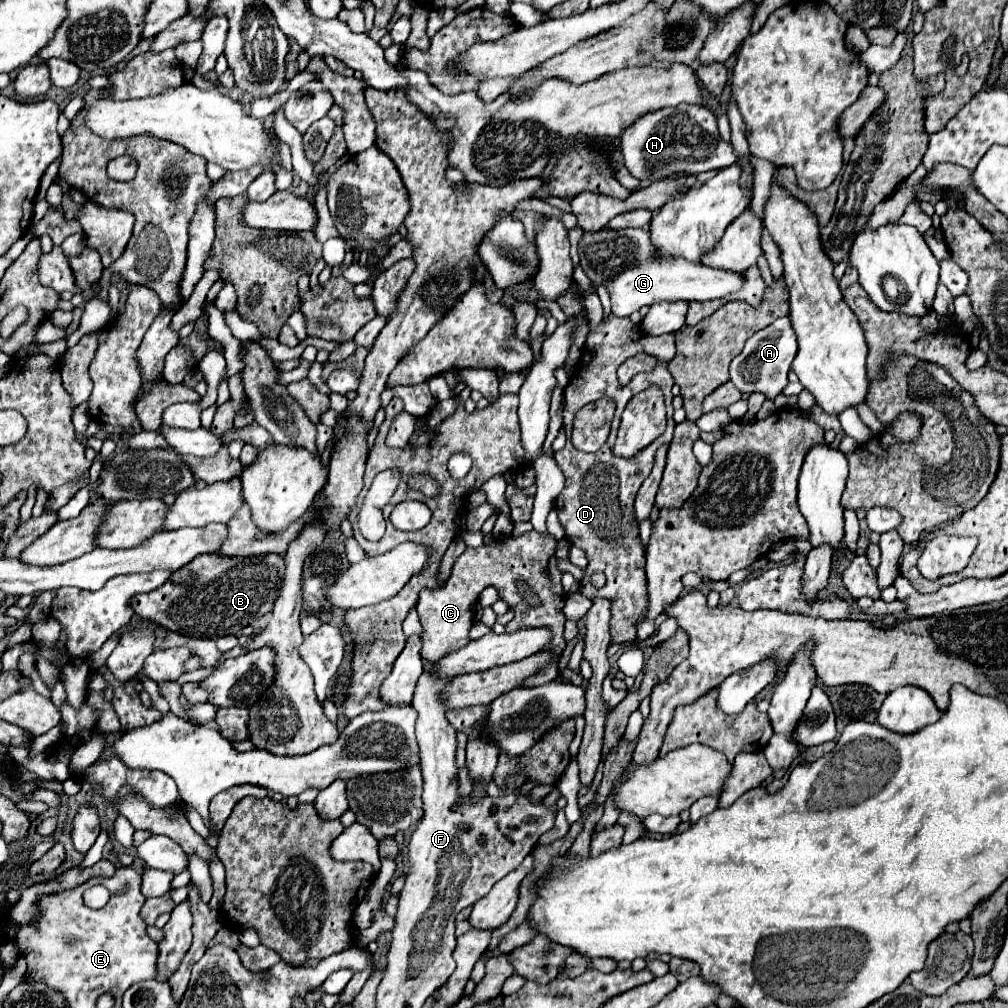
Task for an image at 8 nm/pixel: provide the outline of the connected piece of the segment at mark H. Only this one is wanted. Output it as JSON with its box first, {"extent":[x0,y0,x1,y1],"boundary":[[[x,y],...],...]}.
{"extent":[622,103,738,181],"boundary":[[[690,103],[664,107],[634,121],[622,133],[622,153],[626,169],[640,181],[658,181],[678,171],[698,175],[702,171],[730,167],[738,159],[732,145],[722,141],[714,113]]]}

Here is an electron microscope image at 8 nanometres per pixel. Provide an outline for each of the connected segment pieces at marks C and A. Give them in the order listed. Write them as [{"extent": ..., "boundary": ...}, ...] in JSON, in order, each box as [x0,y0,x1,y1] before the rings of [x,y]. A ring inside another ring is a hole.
[{"extent":[418,531,566,661],"boundary":[[[530,531],[524,535],[510,535],[496,539],[492,545],[482,545],[478,549],[466,549],[454,563],[452,575],[442,589],[422,589],[418,599],[418,617],[424,627],[422,649],[420,655],[424,661],[438,661],[452,649],[464,647],[468,643],[468,631],[474,623],[472,609],[486,587],[496,587],[502,599],[516,613],[514,619],[506,625],[506,632],[514,633],[528,627],[548,627],[552,639],[546,651],[560,655],[566,649],[562,639],[566,617],[562,613],[564,607],[564,591],[560,585],[562,573],[556,567],[554,555],[554,579],[548,579],[548,561],[552,557],[552,549],[546,545],[544,537]]]},{"extent":[730,317,796,399],"boundary":[[[778,317],[772,325],[760,329],[758,333],[754,333],[742,353],[730,363],[730,381],[734,383],[734,387],[740,391],[740,393],[764,393],[768,399],[776,399],[784,387],[788,385],[788,371],[790,371],[790,365],[796,357],[796,335],[794,335],[794,329],[788,321],[788,317]],[[742,369],[748,369],[750,371],[750,379],[744,379],[742,375]]]}]

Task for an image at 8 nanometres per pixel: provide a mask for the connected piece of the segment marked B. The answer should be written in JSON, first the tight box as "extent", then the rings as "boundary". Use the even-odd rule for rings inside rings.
{"extent":[130,553,284,639],"boundary":[[[212,553],[194,557],[184,569],[148,593],[130,599],[132,611],[146,621],[154,621],[174,633],[194,639],[220,639],[236,635],[240,629],[272,611],[284,579],[282,555],[256,557],[216,557]]]}

